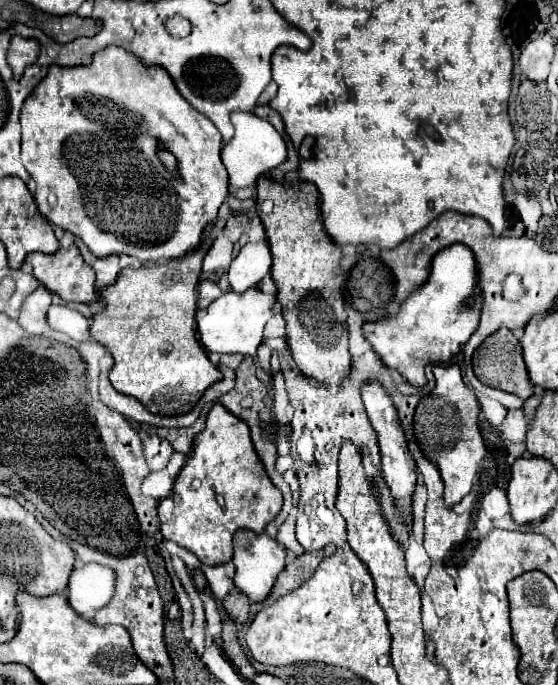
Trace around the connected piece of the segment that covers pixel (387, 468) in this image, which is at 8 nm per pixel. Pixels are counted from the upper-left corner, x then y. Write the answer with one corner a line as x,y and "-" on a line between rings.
376,379
374,381
364,381
360,385
360,393
362,393
362,401
366,405
370,423
374,427
374,431
378,433
384,481
388,483
390,493
396,497
398,511
402,513
402,519
406,521
410,517
410,511
412,511
412,491
414,491
414,485
416,485
416,463
412,463
412,457
408,455
408,445
406,445
406,439
404,439
404,429
400,425
398,411
394,407
388,391

